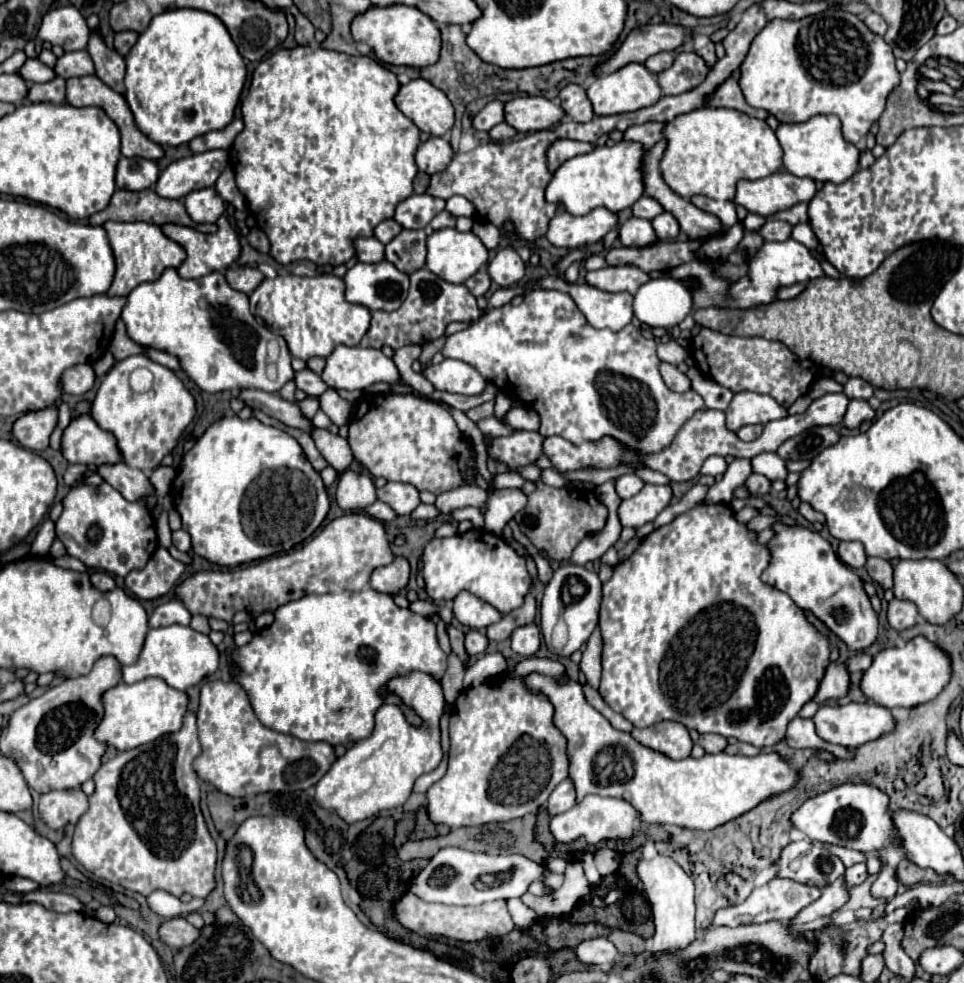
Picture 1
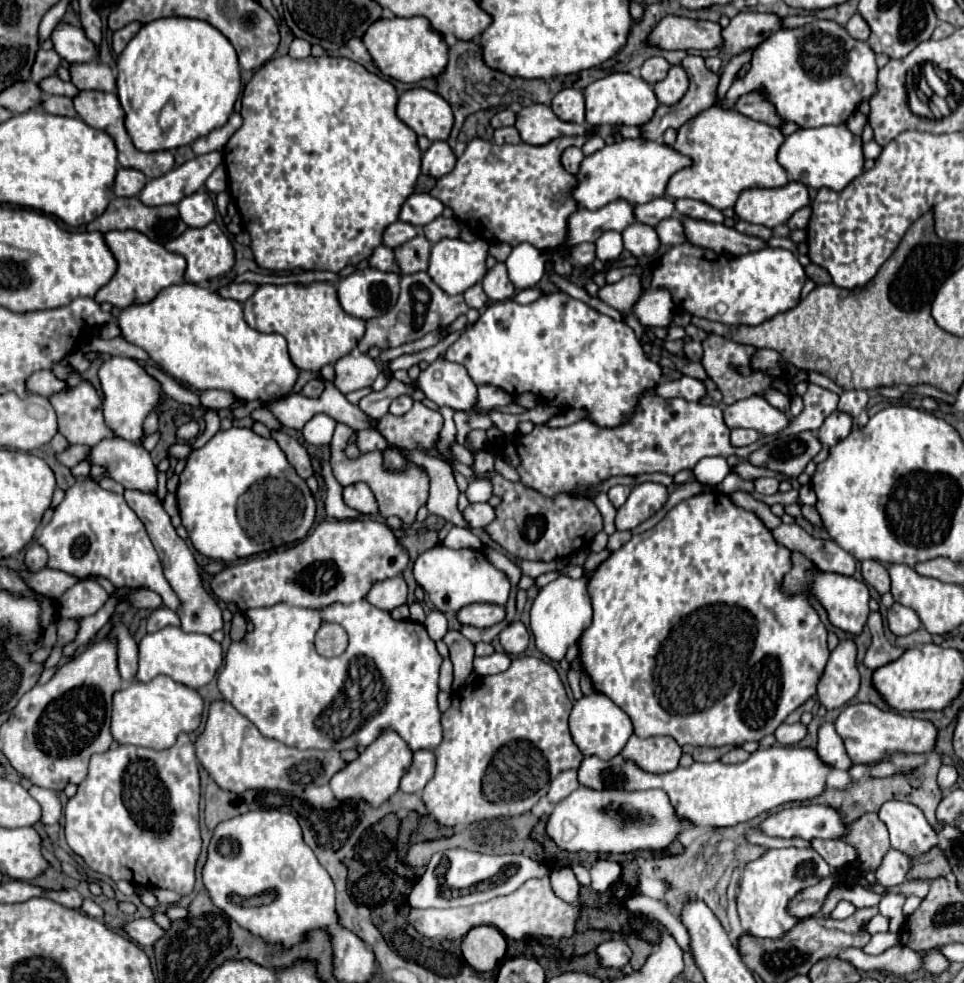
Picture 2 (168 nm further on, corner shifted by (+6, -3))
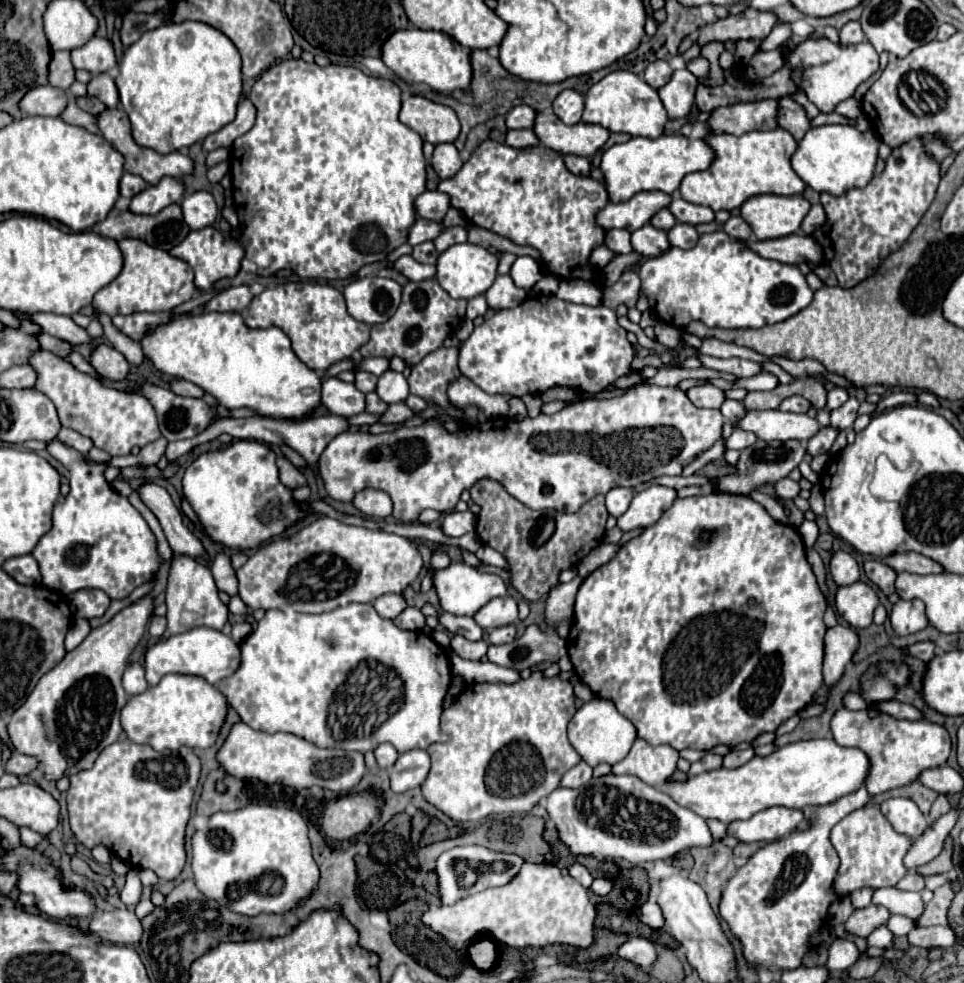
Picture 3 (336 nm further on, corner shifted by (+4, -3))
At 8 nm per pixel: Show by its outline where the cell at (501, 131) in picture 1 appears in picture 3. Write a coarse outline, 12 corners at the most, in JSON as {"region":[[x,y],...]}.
{"region":[[533,129],[507,131],[507,145],[535,147]]}

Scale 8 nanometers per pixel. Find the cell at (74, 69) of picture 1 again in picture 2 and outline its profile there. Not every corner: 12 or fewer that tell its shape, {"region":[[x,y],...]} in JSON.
{"region":[[71,63],[77,89],[115,91],[115,77],[103,63]]}

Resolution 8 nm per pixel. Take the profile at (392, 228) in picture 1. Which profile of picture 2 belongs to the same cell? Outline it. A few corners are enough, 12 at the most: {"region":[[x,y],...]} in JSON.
{"region":[[403,221],[383,231],[383,245],[397,247],[417,235],[417,229]]}

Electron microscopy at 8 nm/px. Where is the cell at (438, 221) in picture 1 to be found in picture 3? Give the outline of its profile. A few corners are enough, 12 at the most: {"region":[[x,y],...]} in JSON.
{"region":[[447,227],[433,243],[439,253],[467,241],[465,227]]}

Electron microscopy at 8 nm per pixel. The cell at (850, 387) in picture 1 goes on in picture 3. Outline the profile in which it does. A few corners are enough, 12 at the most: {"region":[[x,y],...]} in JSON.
{"region":[[859,401],[847,403],[831,411],[835,429],[851,429],[857,419]]}

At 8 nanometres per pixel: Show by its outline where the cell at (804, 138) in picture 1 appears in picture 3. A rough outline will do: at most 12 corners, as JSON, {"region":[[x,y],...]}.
{"region":[[849,125],[811,127],[791,159],[815,191],[873,179],[881,139]]}

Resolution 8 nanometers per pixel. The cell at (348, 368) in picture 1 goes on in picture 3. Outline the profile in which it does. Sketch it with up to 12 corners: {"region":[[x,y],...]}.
{"region":[[367,371],[355,373],[355,387],[363,393],[375,391],[377,377]]}

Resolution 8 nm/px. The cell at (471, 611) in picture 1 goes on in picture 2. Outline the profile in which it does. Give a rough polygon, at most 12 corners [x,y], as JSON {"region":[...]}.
{"region":[[471,603],[457,611],[461,625],[481,629],[499,623],[505,607]]}

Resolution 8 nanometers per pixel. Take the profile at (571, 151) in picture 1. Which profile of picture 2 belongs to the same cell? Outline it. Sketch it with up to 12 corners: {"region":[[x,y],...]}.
{"region":[[567,147],[561,155],[561,165],[575,175],[583,161],[579,147]]}

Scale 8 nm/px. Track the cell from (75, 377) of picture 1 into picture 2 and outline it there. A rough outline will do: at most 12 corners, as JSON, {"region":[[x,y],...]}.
{"region":[[37,371],[27,381],[31,393],[51,397],[67,389],[53,371]]}

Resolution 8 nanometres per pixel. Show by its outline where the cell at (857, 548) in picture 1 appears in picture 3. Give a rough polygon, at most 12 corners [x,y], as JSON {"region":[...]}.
{"region":[[845,551],[833,553],[829,569],[837,585],[851,585],[861,575]]}

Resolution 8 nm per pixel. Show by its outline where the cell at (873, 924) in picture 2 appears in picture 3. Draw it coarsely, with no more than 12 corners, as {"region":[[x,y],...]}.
{"region":[[893,915],[887,923],[893,935],[907,935],[915,921],[903,915]]}

